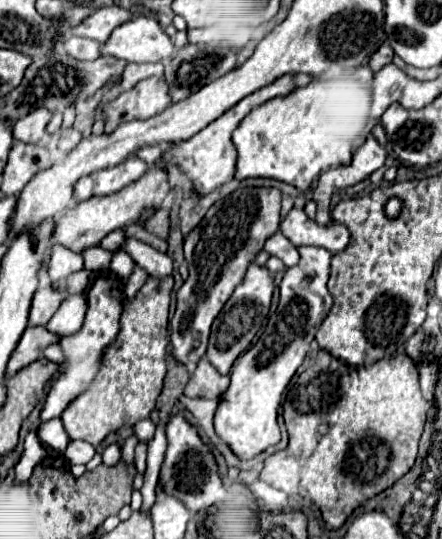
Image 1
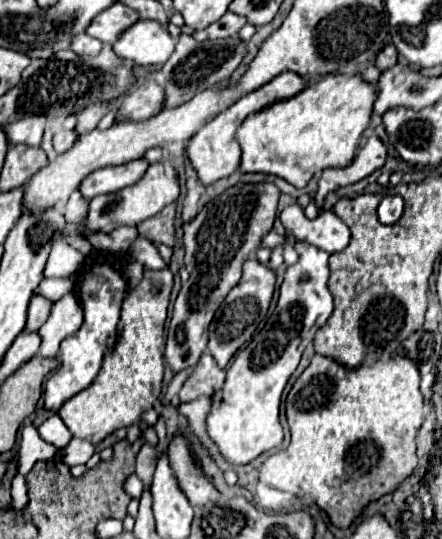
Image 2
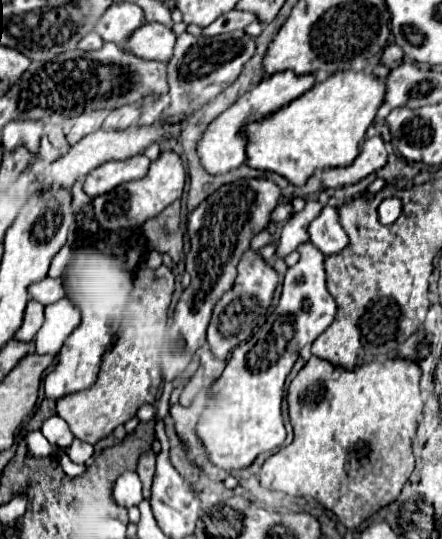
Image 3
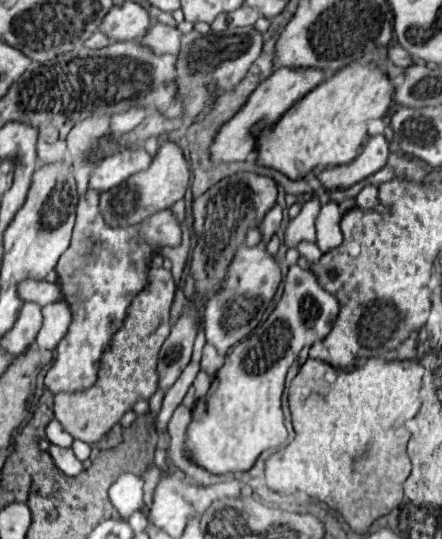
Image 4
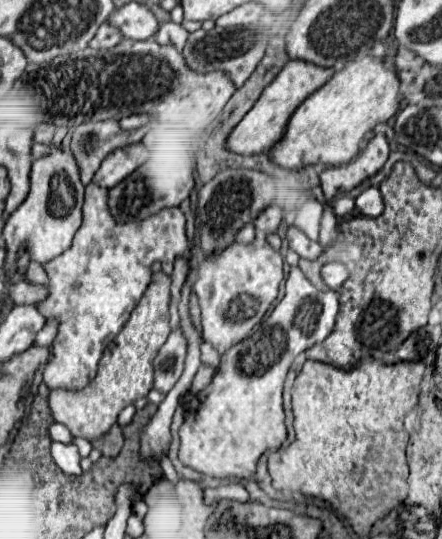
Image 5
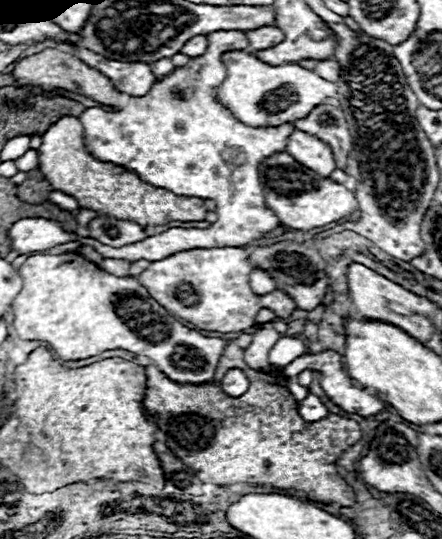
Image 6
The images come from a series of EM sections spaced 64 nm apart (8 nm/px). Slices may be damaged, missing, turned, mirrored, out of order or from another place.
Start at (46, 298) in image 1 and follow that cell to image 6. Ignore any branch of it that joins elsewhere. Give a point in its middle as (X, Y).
(135, 79)

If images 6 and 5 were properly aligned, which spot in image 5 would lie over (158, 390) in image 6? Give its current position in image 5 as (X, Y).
(330, 351)

